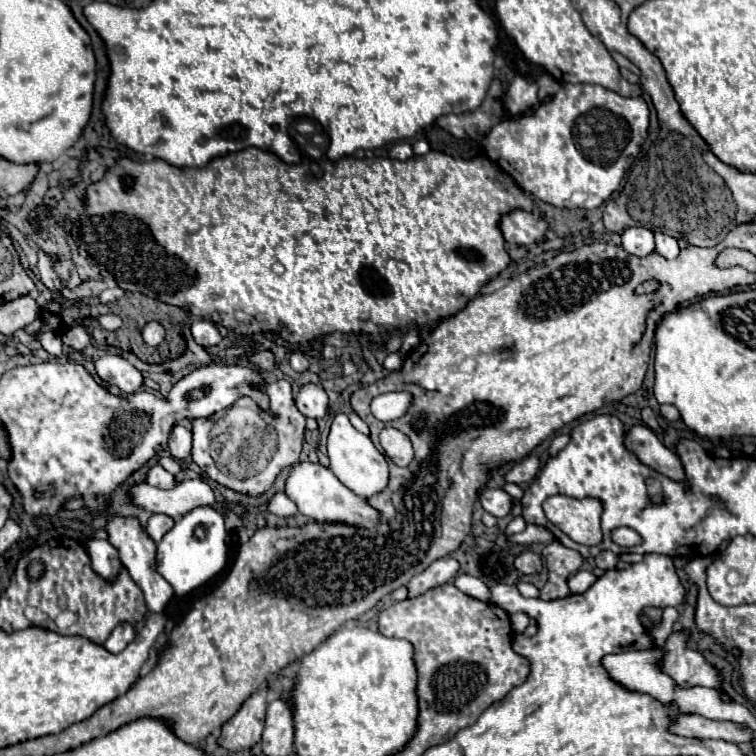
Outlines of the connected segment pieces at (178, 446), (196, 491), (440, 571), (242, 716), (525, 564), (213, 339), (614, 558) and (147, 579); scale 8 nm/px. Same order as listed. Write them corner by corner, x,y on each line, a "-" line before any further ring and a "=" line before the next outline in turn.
177,424
173,430
171,430
171,436
169,436
169,450
171,450
171,456
177,458
177,460
185,460
189,454
191,454
191,430
=
183,480
167,490
143,482
129,490
129,498
135,506
147,512
167,514
173,520
179,520
187,510
197,506
217,506
213,490
205,480
=
445,556
445,558
435,560
421,574
411,578
411,582
407,584
409,596
421,596
431,588
437,588
437,586
449,582
451,578
457,576
457,570
459,570
459,562
453,556
=
261,686
241,710
223,724
219,744
231,752
245,750
255,746
261,740
261,732
265,726
265,712
267,712
267,686
=
523,552
515,558
515,568
523,574
537,574
541,572
543,568
543,562
541,562
541,556
535,554
535,552
=
207,320
193,322
191,334
193,334
195,342
201,344
201,346
205,346
205,348
211,348
211,346
215,346
215,344
221,342
221,334
219,334
217,326
211,324
211,322
207,322
=
602,551
595,558
596,566
603,570
614,569
618,561
619,556
611,551
=
111,518
109,524
107,524
107,534
109,534
109,542
119,550
121,564
127,568
127,572
137,582
137,586
143,590
149,612
163,612
167,608
169,600
173,598
173,588
157,572
157,564
155,564
155,542
147,536
147,532
139,526
139,522
135,518

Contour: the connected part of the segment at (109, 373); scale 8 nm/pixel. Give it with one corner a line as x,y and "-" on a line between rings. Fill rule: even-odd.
111,354
99,356
95,360
95,372
101,380
105,380
111,386
117,386
125,394
137,392
143,384
141,372
121,356
111,356

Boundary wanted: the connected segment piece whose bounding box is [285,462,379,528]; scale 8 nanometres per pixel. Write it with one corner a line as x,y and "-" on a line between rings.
297,462
285,482
285,494
297,504
299,512
307,518
313,518
317,522
347,522
351,526
363,526
371,528
379,520
379,512
367,504
361,496
353,494
347,490
335,474
321,466
321,464
311,464
311,462

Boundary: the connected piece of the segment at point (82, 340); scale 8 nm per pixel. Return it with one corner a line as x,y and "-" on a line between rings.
73,326
61,334
61,342
73,350
85,350
91,346
91,338
83,326

